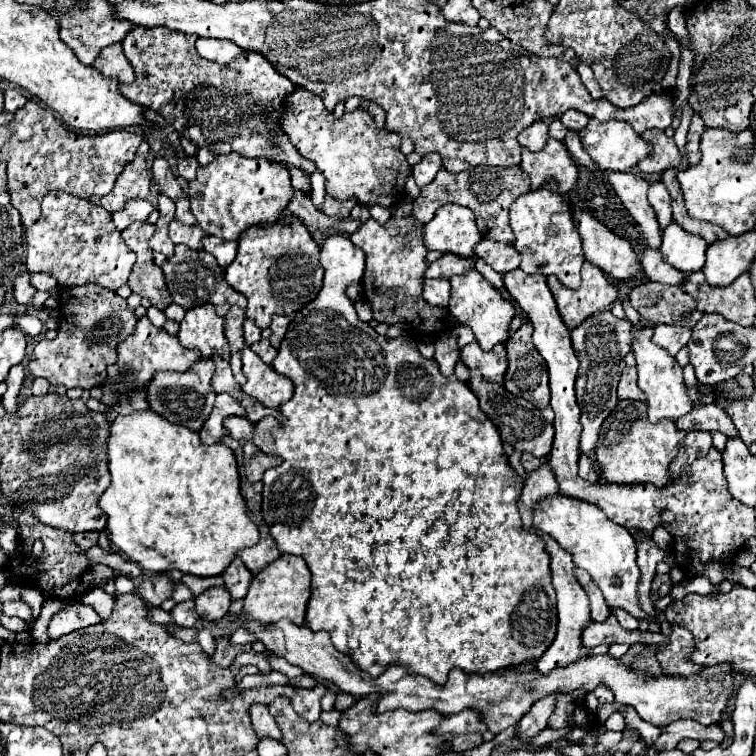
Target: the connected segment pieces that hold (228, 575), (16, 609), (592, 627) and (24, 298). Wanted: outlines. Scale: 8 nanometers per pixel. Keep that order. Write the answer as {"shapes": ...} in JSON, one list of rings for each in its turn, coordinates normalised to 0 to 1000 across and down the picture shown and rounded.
{"shapes":[[[[313,737],[306,742],[306,747],[295,755],[295,766],[298,766],[298,776],[306,784],[306,792],[319,792],[327,784],[327,776],[332,771],[332,755],[321,747],[321,742],[316,742]]],[[[22,795],[22,798],[17,798],[17,800],[12,800],[12,798],[4,798],[4,811],[7,813],[15,813],[15,816],[25,816],[25,819],[30,819],[30,821],[36,821],[38,824],[38,819],[41,819],[41,803],[33,798],[33,795]]],[[[808,811],[800,821],[779,821],[779,827],[769,837],[769,848],[776,858],[790,853],[811,853],[811,851],[882,851],[885,845],[877,837],[851,837],[851,835],[827,835],[813,813]]],[[[30,361],[30,364],[25,364],[22,369],[20,369],[20,380],[17,380],[17,393],[20,393],[20,398],[25,401],[25,403],[30,403],[30,406],[44,406],[41,403],[41,393],[44,393],[44,388],[46,388],[46,382],[38,377],[38,361]]]]}

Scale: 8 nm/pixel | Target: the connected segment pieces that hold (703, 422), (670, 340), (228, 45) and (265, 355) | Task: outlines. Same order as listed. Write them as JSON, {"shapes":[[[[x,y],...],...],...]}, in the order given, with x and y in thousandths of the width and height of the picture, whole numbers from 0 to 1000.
{"shapes":[[[[919,533],[914,546],[898,552],[898,557],[893,557],[893,562],[903,570],[930,567],[930,570],[954,570],[962,578],[978,575],[970,557],[959,549],[959,544],[948,533],[938,533],[938,536]]],[[[866,430],[866,440],[861,451],[877,459],[882,467],[896,470],[896,464],[906,459],[906,454],[911,451],[911,443],[914,443],[914,435],[890,433],[890,430]]],[[[263,52],[258,57],[258,65],[266,75],[284,81],[290,86],[303,86],[306,81],[311,81],[311,75],[316,75],[316,70],[321,70],[308,54],[287,54],[287,52]]],[[[345,448],[345,451],[340,451],[340,454],[335,454],[332,456],[332,462],[351,478],[351,480],[358,480],[361,478],[361,472],[366,470],[366,462],[361,462],[358,456],[356,456],[356,451],[353,448]]]]}

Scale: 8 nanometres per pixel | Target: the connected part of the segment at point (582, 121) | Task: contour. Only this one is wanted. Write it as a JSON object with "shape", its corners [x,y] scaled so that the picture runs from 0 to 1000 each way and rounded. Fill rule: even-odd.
{"shape":[[[753,144],[750,149],[745,149],[742,155],[742,163],[750,168],[750,171],[758,171],[758,173],[769,173],[769,171],[774,171],[774,165],[776,165],[776,160],[779,160],[779,155],[774,152],[774,149],[766,149],[766,147],[761,147],[761,144]]]}

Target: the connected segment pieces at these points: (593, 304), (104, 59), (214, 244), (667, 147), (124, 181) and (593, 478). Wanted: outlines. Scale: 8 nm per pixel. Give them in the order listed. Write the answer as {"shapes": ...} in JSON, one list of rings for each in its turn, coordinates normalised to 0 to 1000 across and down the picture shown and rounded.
{"shapes":[[[[779,345],[771,348],[771,374],[766,382],[747,382],[734,364],[724,366],[724,377],[737,398],[742,422],[753,435],[769,430],[779,417],[806,409],[816,396],[816,382],[806,374],[800,361]]],[[[152,57],[152,60],[144,60],[142,65],[136,65],[123,89],[136,99],[136,102],[149,102],[155,104],[157,110],[176,110],[179,107],[179,97],[176,97],[176,89],[173,83],[168,81],[168,75],[163,73],[163,65],[160,65],[160,57]]],[[[269,313],[269,329],[276,332],[292,353],[300,353],[313,337],[313,319],[298,319],[290,313]]],[[[861,171],[856,176],[848,179],[856,189],[864,192],[864,200],[843,216],[843,224],[851,226],[851,229],[874,229],[877,224],[882,221],[890,221],[896,224],[901,218],[901,202],[893,192],[893,187],[888,181],[880,179],[880,173],[869,173],[869,171]]],[[[189,189],[184,194],[184,202],[179,208],[176,216],[168,216],[163,229],[155,234],[152,247],[131,261],[131,271],[136,271],[144,282],[152,282],[157,276],[163,276],[163,271],[173,263],[194,263],[197,261],[197,247],[200,247],[200,231],[194,226],[194,189]]],[[[774,602],[766,604],[766,631],[771,631],[776,639],[790,639],[790,626],[784,623],[782,610]]]]}

